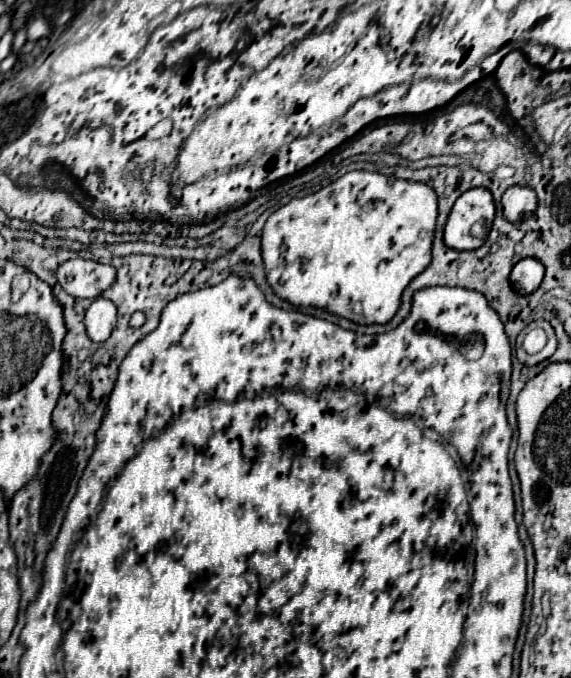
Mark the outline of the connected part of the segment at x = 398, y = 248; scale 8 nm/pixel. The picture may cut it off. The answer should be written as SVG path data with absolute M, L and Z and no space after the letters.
M353 170L335 180L333 184L321 188L315 194L309 194L305 198L293 198L289 204L281 206L277 212L273 212L263 228L261 234L261 250L263 250L263 264L267 272L267 282L273 288L273 292L287 300L293 306L315 306L329 310L337 316L343 316L355 324L387 324L401 306L401 292L409 286L413 276L419 276L429 268L431 250L433 250L433 232L437 224L437 194L433 188L421 182L409 182L409 180L397 180L393 176L383 176L379 172L365 172L365 170Z

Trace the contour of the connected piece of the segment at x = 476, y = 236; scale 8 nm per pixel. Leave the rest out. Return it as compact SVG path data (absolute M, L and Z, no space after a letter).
M487 188L463 192L445 226L445 244L455 250L475 250L485 244L495 220L495 202Z

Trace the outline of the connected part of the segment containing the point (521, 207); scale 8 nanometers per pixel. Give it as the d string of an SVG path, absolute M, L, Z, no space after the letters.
M511 186L503 194L503 214L509 222L521 222L533 216L539 200L533 188L529 186Z

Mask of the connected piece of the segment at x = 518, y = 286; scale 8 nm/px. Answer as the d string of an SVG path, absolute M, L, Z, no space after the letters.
M523 258L513 266L509 280L513 290L525 296L525 294L533 294L541 286L543 276L545 276L545 266L539 260Z

